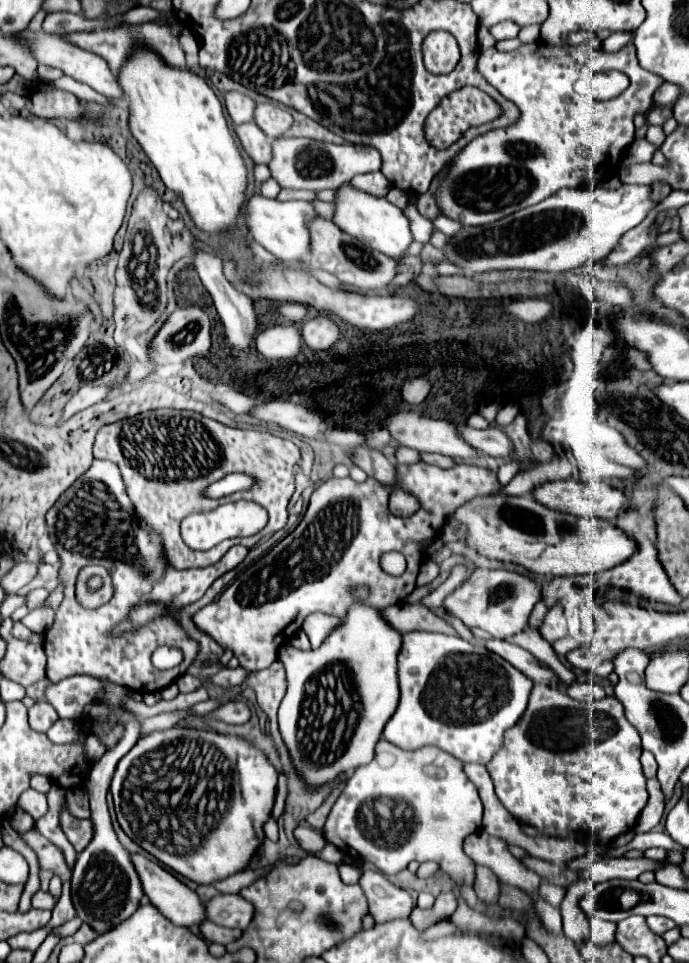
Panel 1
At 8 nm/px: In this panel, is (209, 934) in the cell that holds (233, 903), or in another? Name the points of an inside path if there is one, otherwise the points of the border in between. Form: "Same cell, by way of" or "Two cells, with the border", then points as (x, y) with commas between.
Two cells, with the border (208, 921), (215, 922), (216, 924), (219, 924), (220, 926), (225, 926), (226, 928), (240, 929), (243, 931)

